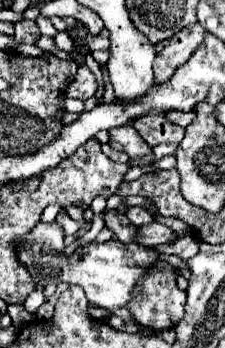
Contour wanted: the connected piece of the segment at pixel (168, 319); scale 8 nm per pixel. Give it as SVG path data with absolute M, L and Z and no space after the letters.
M157 262L157 266L153 266L153 270L149 270L145 278L141 278L141 290L137 290L137 298L129 302L129 312L133 314L137 324L141 324L143 328L149 328L155 332L169 330L169 328L175 328L177 322L183 318L185 300L187 296L177 286L173 266L169 262Z

